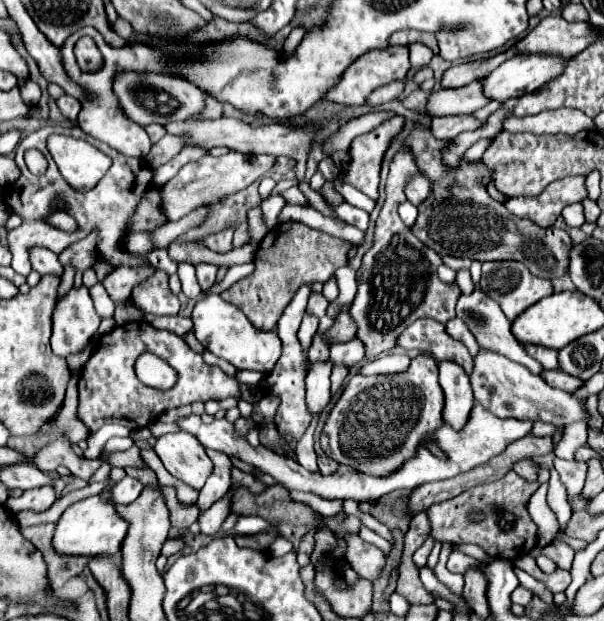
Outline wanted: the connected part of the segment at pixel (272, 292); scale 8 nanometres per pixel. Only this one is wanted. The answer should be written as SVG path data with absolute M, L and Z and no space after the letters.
M298 221L280 223L274 229L270 229L266 237L260 241L260 247L254 257L256 263L254 273L236 281L230 289L222 291L220 297L236 305L248 317L248 321L256 325L256 329L270 331L276 327L276 321L280 319L284 307L290 303L296 289L302 283L306 285L312 285L316 281L326 283L340 265L348 263L346 253L350 247L352 245L348 241L312 229L304 223Z

